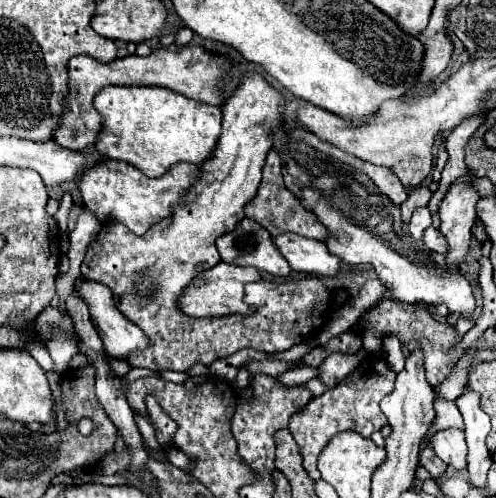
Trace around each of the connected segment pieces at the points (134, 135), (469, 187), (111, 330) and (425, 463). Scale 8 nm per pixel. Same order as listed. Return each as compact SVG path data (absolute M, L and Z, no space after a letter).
M105 87L95 95L93 107L101 113L101 133L95 141L97 153L107 159L125 161L137 167L147 177L161 177L171 165L181 163L181 161L195 163L195 165L203 163L213 153L215 143L221 135L221 109L219 107L193 101L185 95L179 95L163 87Z
M473 183L453 185L439 205L439 231L447 239L447 267L457 271L469 251L471 225L475 221L475 205L479 201Z
M79 277L75 281L75 291L79 291L79 297L87 303L93 327L97 329L97 333L99 333L99 337L101 337L101 341L103 341L105 351L107 351L109 357L121 359L121 357L127 357L131 351L141 351L141 349L147 347L145 333L139 327L135 327L123 313L117 311L113 295L111 295L111 291L107 287L103 287L103 283L91 283L89 279Z
M425 445L425 447L423 447L423 451L419 453L419 463L421 463L421 467L425 467L435 479L441 477L441 475L445 473L445 469L447 469L447 465L435 455L435 451L433 451L431 445Z

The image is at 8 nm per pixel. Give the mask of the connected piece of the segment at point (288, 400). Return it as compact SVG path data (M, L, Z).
M257 373L251 377L251 389L253 397L251 399L239 399L235 415L231 419L231 431L237 441L237 453L239 457L257 473L259 479L271 479L271 473L275 471L275 441L273 433L287 427L289 417L303 409L307 401L313 397L305 385L297 387L283 387L277 377Z

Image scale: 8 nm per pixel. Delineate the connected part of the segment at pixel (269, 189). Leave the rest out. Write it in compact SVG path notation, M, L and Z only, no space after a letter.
M269 151L267 155L267 163L263 167L263 181L259 185L259 191L255 195L255 199L251 199L251 203L247 203L245 207L245 215L255 219L257 223L261 223L271 235L281 235L281 233L297 233L303 237L311 237L311 239L325 239L327 237L327 229L317 221L315 215L311 215L301 203L299 199L295 199L283 185L283 177L281 177L281 159L275 151Z

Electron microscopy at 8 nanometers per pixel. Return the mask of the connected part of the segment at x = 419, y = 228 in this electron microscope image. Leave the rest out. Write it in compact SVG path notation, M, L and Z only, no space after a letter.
M427 207L415 209L411 223L409 223L409 231L411 235L421 241L423 239L423 231L432 225L432 215Z

